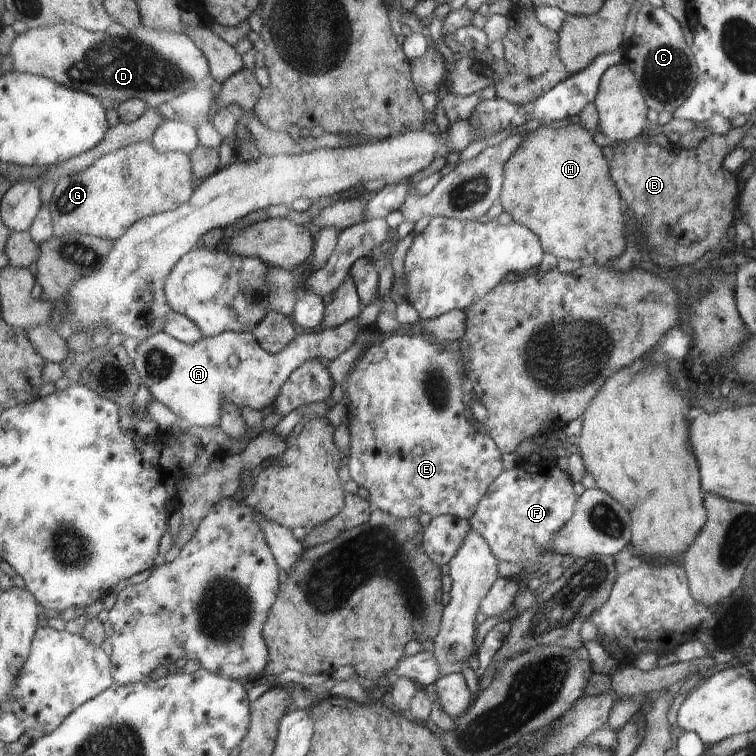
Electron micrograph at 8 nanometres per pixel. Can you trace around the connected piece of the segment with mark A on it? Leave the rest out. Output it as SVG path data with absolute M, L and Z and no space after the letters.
M356 315L336 328L324 329L319 333L304 332L296 335L290 344L276 354L266 352L251 332L224 331L216 336L204 336L196 344L186 344L162 330L139 343L135 351L134 366L140 375L142 384L147 386L152 393L153 400L164 404L174 414L177 414L183 420L184 425L214 427L220 422L222 408L226 402L234 403L239 409L245 406L259 410L268 408L272 406L272 402L276 402L282 386L289 380L288 376L292 375L302 363L316 358L330 362L355 345L365 331L358 317L359 315Z

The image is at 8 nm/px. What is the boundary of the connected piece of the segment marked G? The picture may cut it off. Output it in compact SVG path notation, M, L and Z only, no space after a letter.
M146 141L123 146L97 157L82 171L64 175L56 182L47 206L53 220L53 236L84 233L116 240L136 220L173 211L192 198L190 178L193 164L182 151L156 152Z

